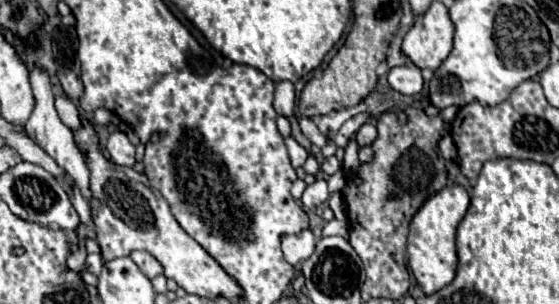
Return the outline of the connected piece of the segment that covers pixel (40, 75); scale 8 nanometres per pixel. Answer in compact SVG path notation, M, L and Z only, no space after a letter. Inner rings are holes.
M33 68L29 72L29 82L33 88L33 96L35 96L35 110L31 114L31 118L25 124L25 130L29 134L29 138L33 138L49 156L53 156L57 160L57 164L61 168L65 168L65 172L71 176L71 180L77 184L77 188L81 190L81 194L85 196L85 200L91 200L91 192L89 192L89 170L85 166L83 154L79 152L79 148L73 142L73 134L71 130L59 120L57 110L53 106L53 92L51 92L51 82L47 72L43 68Z

